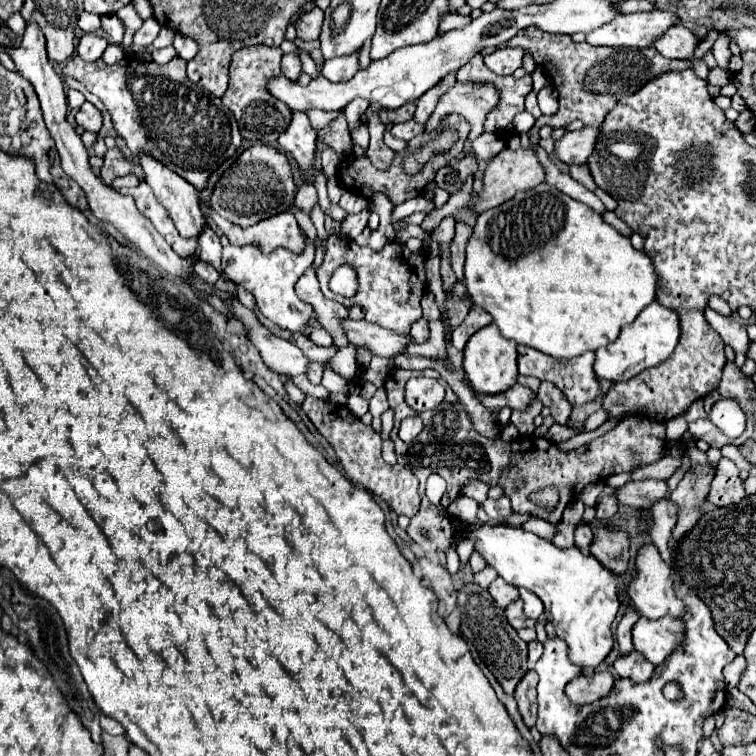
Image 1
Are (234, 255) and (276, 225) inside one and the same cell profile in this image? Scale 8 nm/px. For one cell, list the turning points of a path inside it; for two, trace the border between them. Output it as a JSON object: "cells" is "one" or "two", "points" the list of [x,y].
{"cells":"two","points":[[230,245],[244,246],[245,244],[255,243],[260,246],[260,251],[264,253],[272,252],[275,248],[280,247],[290,250]]}

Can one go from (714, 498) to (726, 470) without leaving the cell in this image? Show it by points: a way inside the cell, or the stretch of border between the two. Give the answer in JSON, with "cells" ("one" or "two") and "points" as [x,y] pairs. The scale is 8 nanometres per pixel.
{"cells":"one","points":[[719,484]]}

